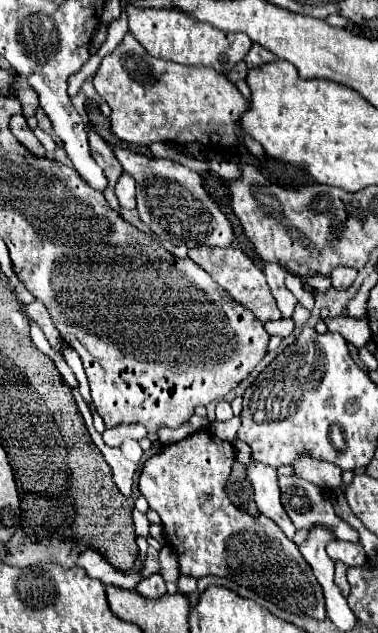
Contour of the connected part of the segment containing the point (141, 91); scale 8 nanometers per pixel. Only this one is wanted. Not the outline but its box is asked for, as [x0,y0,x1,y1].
[95,33,263,155]

